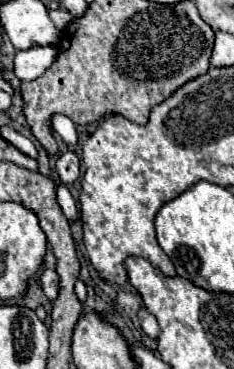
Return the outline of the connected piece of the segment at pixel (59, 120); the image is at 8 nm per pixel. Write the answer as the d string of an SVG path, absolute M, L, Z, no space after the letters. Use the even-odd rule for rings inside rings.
M55 114L51 122L53 122L53 130L63 138L65 144L75 146L75 144L79 142L79 138L77 138L77 130L75 130L75 124L73 124L67 116L63 116L63 114Z

